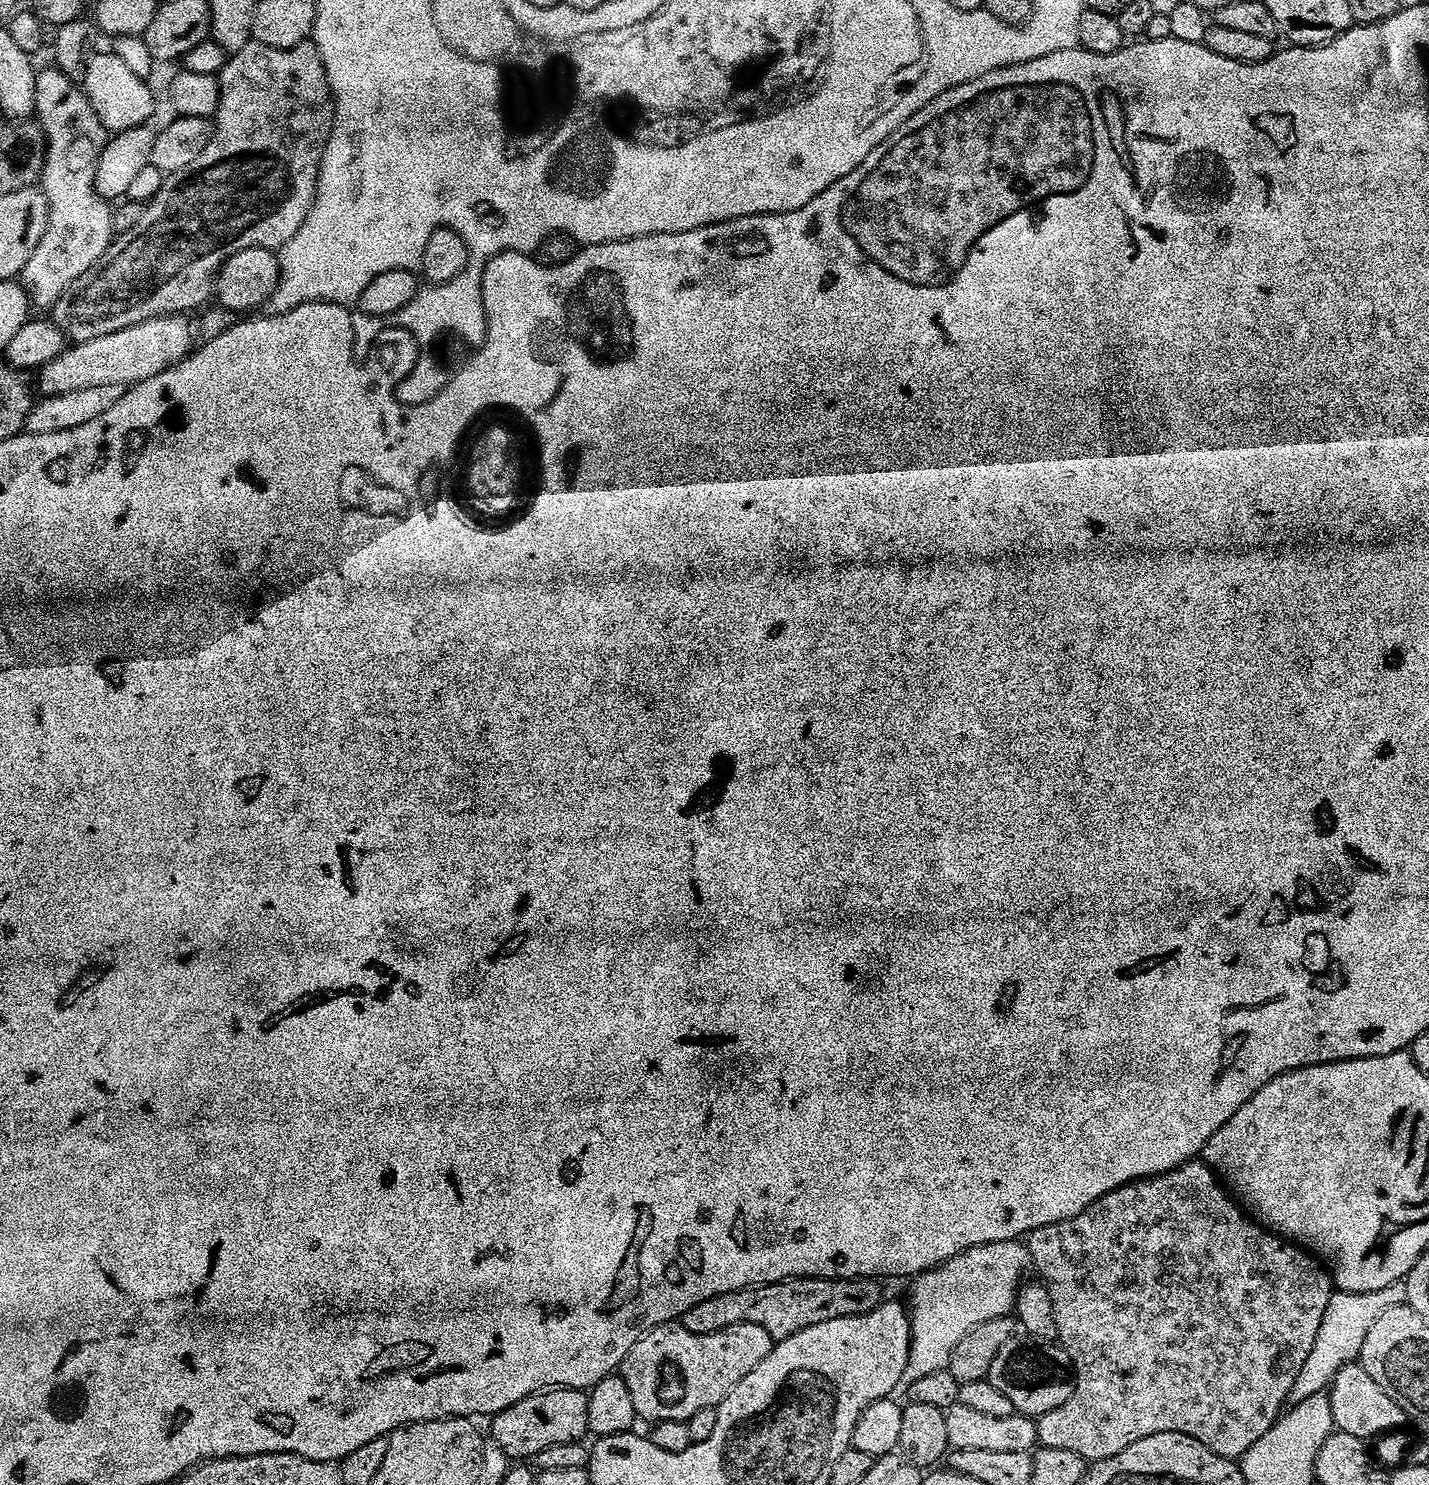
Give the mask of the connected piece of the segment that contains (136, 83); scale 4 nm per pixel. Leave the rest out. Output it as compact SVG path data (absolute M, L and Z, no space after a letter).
M96 54L89 59L88 72L82 81L83 91L92 104L92 109L98 114L104 131L109 134L145 127L152 116L152 92L148 89L149 81L134 74L134 70L130 70L130 66L122 62L122 58L114 54L107 55Z

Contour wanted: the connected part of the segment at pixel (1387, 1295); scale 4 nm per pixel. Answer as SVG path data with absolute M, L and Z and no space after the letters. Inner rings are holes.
M1401 1282L1391 1284L1386 1290L1377 1292L1340 1292L1330 1298L1330 1306L1326 1306L1326 1316L1322 1318L1322 1330L1318 1330L1318 1338L1314 1342L1314 1350L1310 1350L1310 1358L1306 1358L1306 1366L1298 1374L1294 1388L1288 1395L1288 1404L1301 1404L1306 1398L1314 1398L1314 1394L1328 1392L1332 1379L1347 1364L1355 1364L1360 1359L1360 1351L1366 1342L1366 1334L1370 1334L1370 1326L1378 1322L1378 1318L1386 1310L1399 1308L1408 1304L1408 1285Z

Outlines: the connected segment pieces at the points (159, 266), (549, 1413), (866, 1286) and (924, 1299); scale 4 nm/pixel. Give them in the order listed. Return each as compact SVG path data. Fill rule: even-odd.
M255 42L247 44L241 52L231 53L227 57L218 79L220 105L217 106L214 115L212 140L206 146L206 150L202 150L202 154L198 154L198 158L194 158L194 162L190 162L190 166L171 173L165 179L162 190L158 190L156 197L144 208L145 217L142 218L142 222L139 222L129 233L117 235L106 250L104 257L93 268L86 270L86 274L82 274L82 278L74 281L64 291L62 298L58 298L58 302L52 305L50 309L52 323L58 326L58 330L62 330L64 337L72 344L90 342L94 338L106 338L106 334L118 334L118 330L138 326L147 320L156 320L160 316L192 314L195 308L203 309L205 307L203 304L208 299L210 301L213 299L216 277L219 276L222 266L227 260L234 258L234 254L242 254L242 250L251 248L271 248L273 250L283 248L285 244L292 241L294 234L298 234L298 230L302 230L310 210L316 205L320 163L324 157L324 147L328 145L328 135L332 132L332 122L336 119L336 105L326 74L326 66L322 62L322 54L316 48L315 43L305 42L290 50L278 50L274 46Z
M554 1388L519 1400L514 1406L491 1417L491 1439L512 1462L531 1461L550 1446L581 1443L589 1435L588 1398L575 1388ZM585 1436L585 1437L584 1437Z
M805 1278L802 1280L785 1280L783 1284L765 1284L755 1288L744 1288L741 1292L722 1294L718 1298L698 1302L698 1306L694 1306L694 1310L686 1310L686 1314L682 1317L682 1326L686 1330L690 1330L690 1334L705 1336L706 1334L718 1334L730 1326L753 1324L754 1326L762 1326L762 1330L766 1330L766 1334L770 1334L773 1342L779 1342L788 1340L794 1334L798 1334L810 1326L818 1326L822 1322L830 1322L843 1316L869 1316L875 1308L880 1307L885 1299L880 1284L881 1281L876 1278L861 1278L858 1280Z
M1020 1240L994 1242L972 1248L960 1256L948 1260L929 1272L921 1272L911 1281L912 1349L910 1362L906 1362L906 1374L898 1382L896 1392L906 1394L918 1378L926 1374L945 1371L952 1357L954 1346L966 1338L970 1330L982 1322L1009 1315L1015 1309L1016 1295L1025 1283L1033 1267L1027 1243Z

